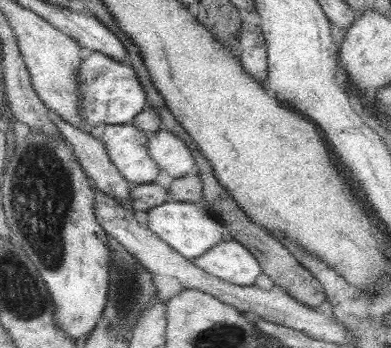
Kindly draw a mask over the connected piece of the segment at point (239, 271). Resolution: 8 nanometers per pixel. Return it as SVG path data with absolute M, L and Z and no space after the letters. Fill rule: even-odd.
M229 238L215 244L191 262L210 276L236 286L250 286L262 273L251 252Z

